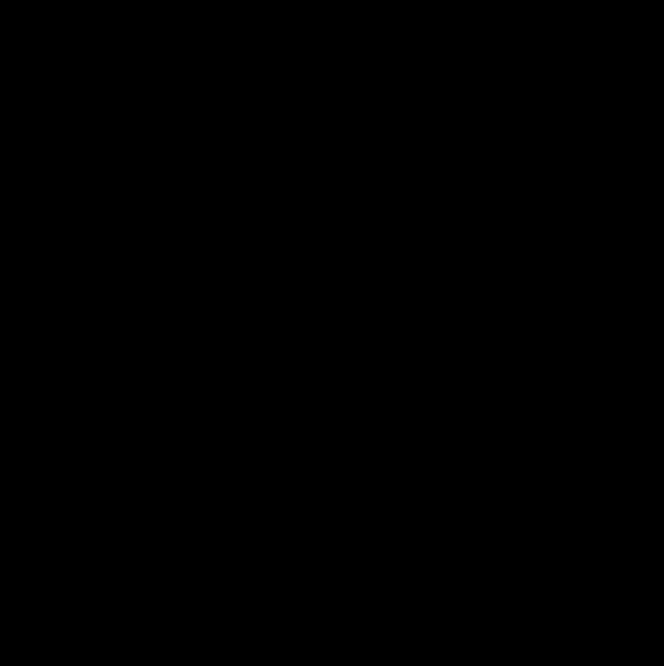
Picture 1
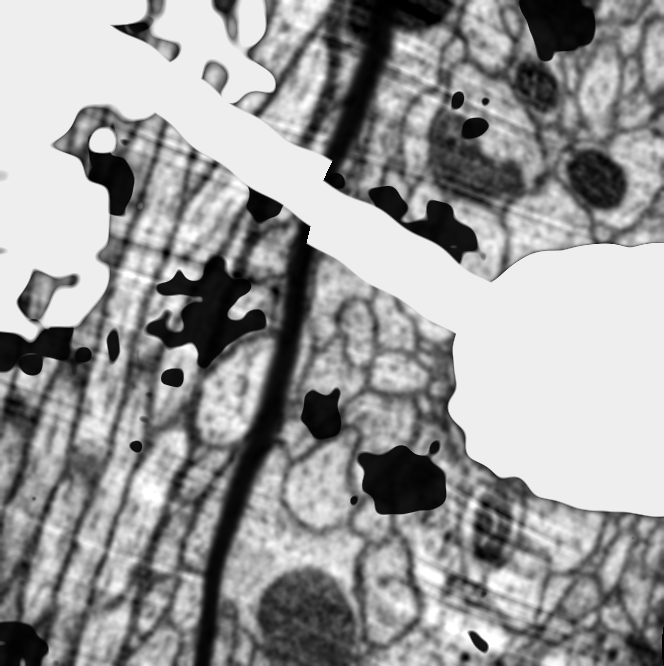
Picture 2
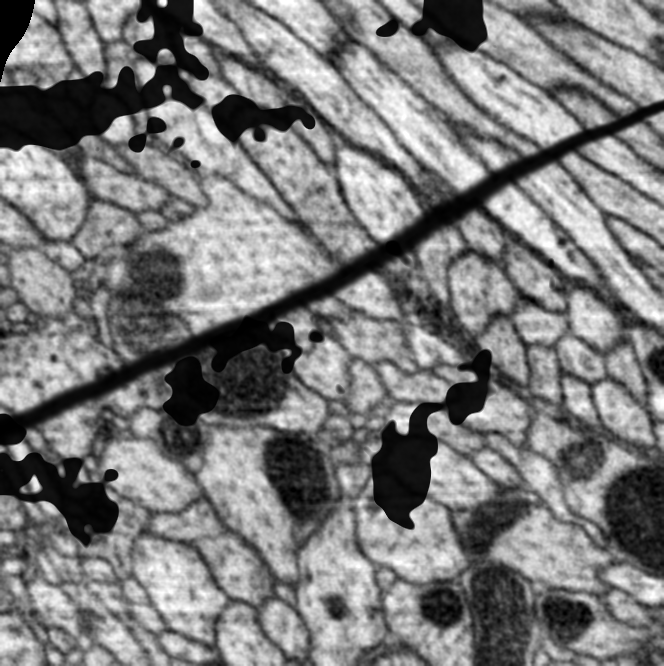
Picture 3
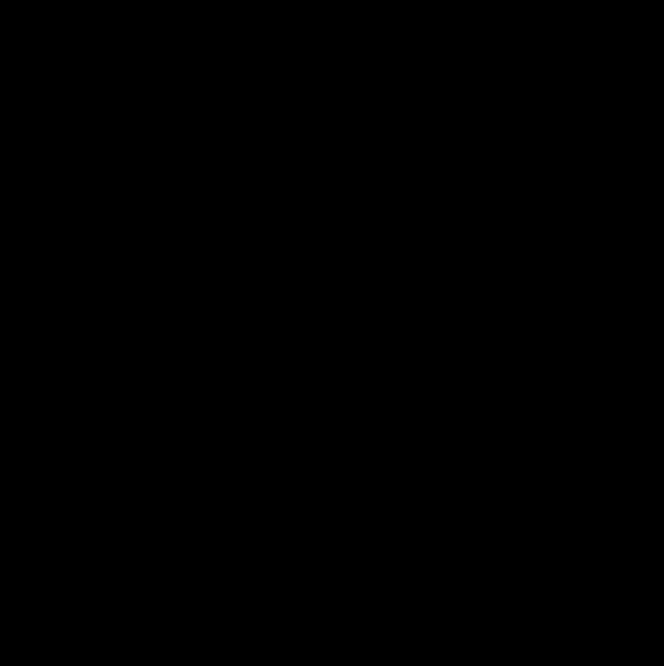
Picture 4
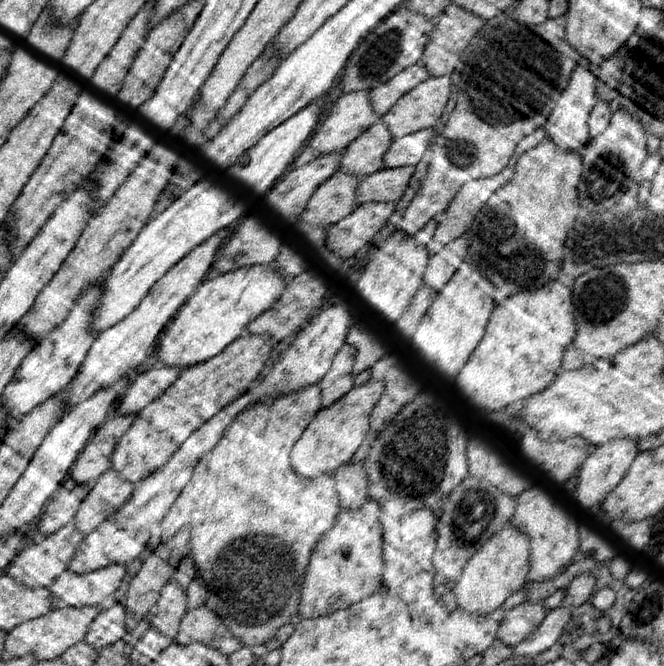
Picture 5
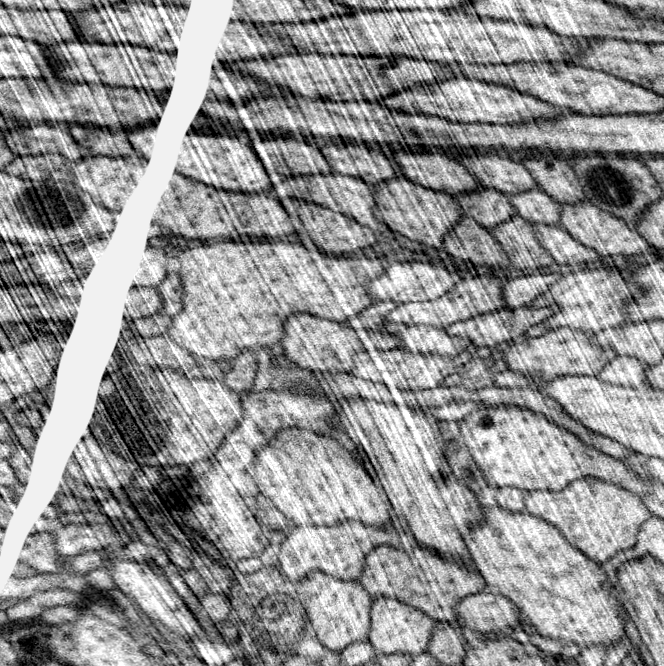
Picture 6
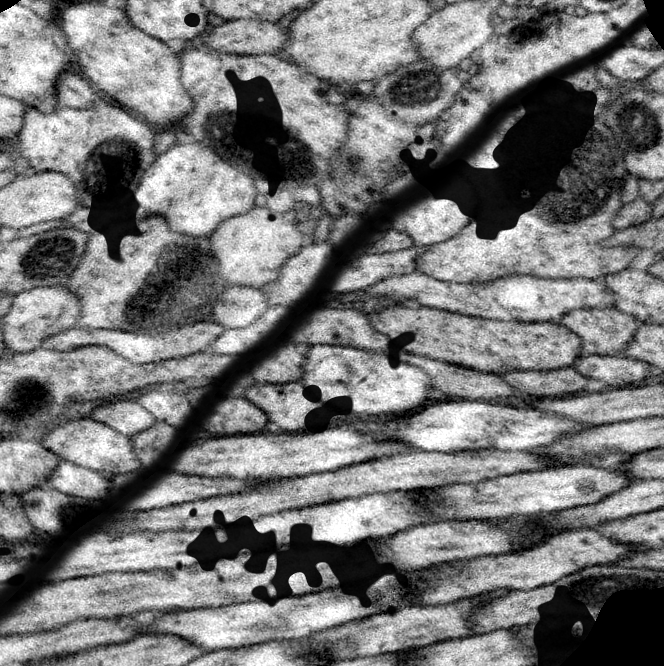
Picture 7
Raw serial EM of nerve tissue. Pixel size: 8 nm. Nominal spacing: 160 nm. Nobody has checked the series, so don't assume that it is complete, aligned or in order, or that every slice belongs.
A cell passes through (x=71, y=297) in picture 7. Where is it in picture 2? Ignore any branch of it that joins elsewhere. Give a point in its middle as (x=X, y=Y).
(x=489, y=43)

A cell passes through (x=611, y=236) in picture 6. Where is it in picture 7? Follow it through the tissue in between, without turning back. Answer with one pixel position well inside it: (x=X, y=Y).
(x=89, y=442)

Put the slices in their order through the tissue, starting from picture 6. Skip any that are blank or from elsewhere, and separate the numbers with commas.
6, 3, 5, 2, 7

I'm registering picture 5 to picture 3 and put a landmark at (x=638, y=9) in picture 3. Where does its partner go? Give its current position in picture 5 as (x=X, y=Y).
(x=3, y=75)

